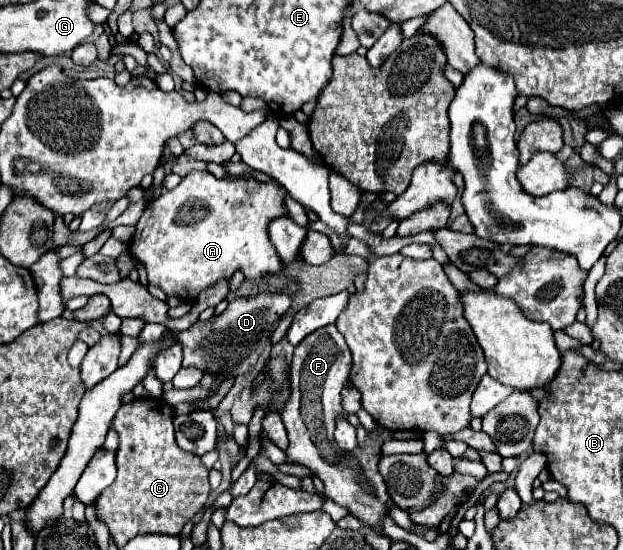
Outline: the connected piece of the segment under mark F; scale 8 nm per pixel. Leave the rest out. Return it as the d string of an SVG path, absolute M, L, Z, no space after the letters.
M337 326L319 328L319 332L313 332L311 336L307 336L307 340L301 340L295 346L295 354L291 360L291 398L281 414L289 434L289 446L285 454L289 462L311 468L315 476L323 480L327 498L345 506L363 524L383 534L383 520L391 518L389 506L393 500L379 474L377 462L381 460L383 442L391 440L393 434L387 432L387 428L367 432L365 444L357 446L355 452L345 452L343 456L339 454L341 450L333 440L335 418L343 412L341 388L349 380L351 364L351 350L347 348L347 342Z

